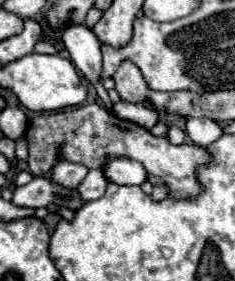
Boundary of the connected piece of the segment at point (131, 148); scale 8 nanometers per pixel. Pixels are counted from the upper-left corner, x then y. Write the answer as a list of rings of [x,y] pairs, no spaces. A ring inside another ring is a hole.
[[[87,104],[69,108],[63,112],[41,114],[29,120],[27,132],[29,146],[29,170],[33,176],[47,176],[53,164],[57,162],[57,152],[63,146],[65,154],[69,154],[69,162],[85,164],[87,168],[103,166],[107,158],[127,156],[141,162],[147,170],[147,180],[151,184],[165,182],[175,198],[193,198],[199,194],[201,186],[197,182],[197,166],[209,162],[209,154],[203,146],[197,144],[181,144],[173,146],[167,138],[157,138],[149,130],[139,124],[117,118],[111,110],[99,104]]]

